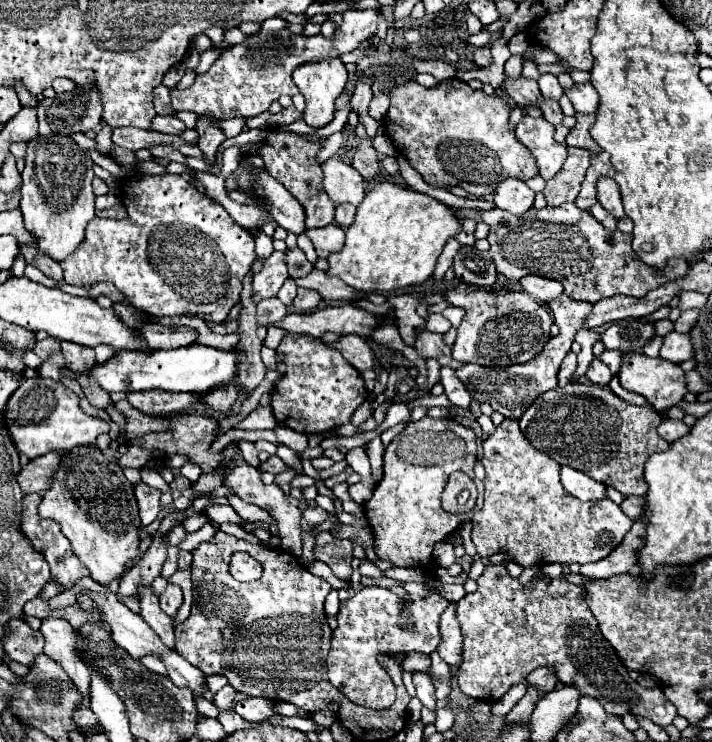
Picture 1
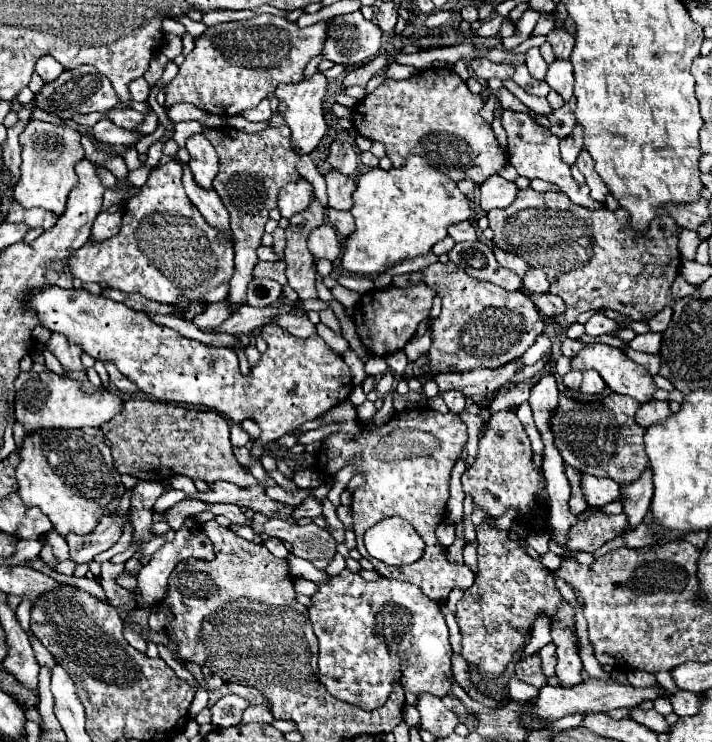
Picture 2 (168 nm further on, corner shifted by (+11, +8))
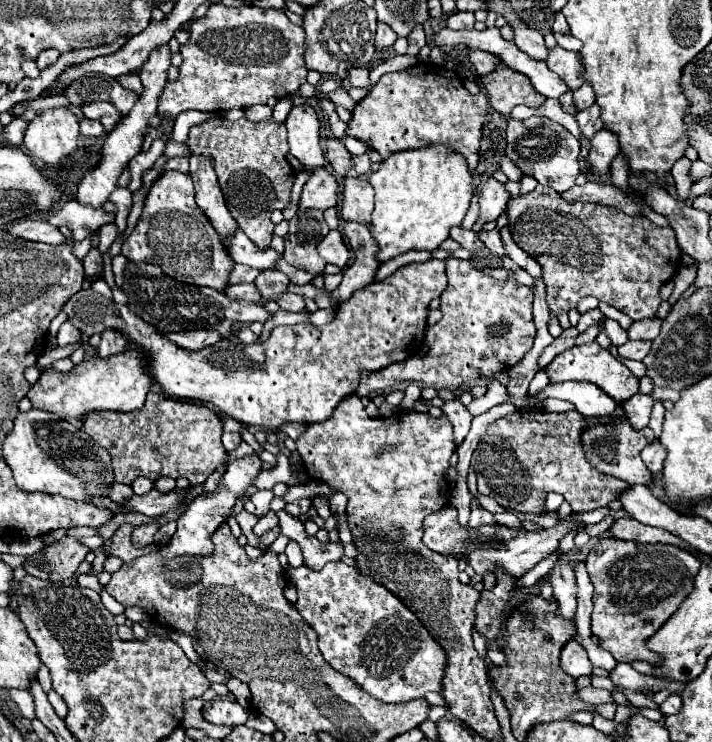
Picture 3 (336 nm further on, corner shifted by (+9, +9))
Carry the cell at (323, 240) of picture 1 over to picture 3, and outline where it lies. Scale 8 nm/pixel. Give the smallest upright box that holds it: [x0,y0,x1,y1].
[319,229,349,267]

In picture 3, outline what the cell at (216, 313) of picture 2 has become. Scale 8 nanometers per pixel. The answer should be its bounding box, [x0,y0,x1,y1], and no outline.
[227,283,261,303]

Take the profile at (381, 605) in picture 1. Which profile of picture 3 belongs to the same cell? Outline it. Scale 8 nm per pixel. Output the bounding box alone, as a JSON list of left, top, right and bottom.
[287,561,447,703]

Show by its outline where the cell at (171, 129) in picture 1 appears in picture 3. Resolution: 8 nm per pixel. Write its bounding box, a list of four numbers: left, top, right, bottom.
[83,103,121,131]

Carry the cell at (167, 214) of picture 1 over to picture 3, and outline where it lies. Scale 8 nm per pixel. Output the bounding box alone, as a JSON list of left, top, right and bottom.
[121,171,235,291]

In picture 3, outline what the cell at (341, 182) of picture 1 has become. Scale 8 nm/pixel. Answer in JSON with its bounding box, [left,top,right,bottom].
[341,177,373,225]

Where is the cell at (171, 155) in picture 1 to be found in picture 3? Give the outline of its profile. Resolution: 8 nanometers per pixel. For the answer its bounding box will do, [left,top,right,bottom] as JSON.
[227,229,277,269]

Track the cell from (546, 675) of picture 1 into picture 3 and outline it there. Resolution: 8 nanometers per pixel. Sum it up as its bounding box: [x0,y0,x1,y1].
[559,639,591,677]

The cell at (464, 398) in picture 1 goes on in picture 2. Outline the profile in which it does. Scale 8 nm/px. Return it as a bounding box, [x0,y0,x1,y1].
[441,390,465,414]

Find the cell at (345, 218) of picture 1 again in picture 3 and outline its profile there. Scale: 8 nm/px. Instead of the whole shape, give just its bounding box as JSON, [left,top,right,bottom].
[331,221,379,307]

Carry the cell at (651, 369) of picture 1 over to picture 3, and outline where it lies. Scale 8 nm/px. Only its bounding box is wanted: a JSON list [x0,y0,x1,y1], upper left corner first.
[545,343,639,401]

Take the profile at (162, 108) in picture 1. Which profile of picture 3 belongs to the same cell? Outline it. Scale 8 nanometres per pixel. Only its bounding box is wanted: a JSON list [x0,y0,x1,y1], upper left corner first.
[117,73,143,93]

